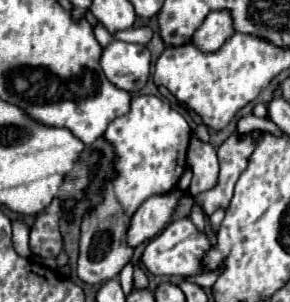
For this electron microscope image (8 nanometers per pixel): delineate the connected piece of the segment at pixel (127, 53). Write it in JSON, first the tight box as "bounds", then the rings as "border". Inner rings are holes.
{"bounds":[100,40,150,92],"border":[[[112,40],[100,56],[106,78],[124,92],[140,92],[150,76],[150,52],[142,44]]]}

